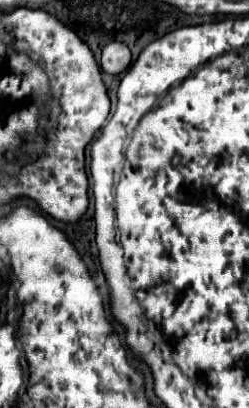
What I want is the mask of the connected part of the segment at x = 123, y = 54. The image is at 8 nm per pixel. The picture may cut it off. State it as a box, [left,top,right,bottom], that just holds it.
[101,42,131,74]

